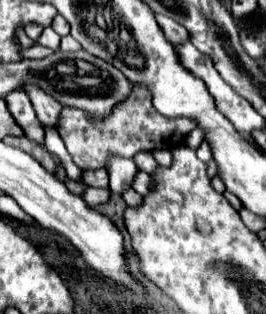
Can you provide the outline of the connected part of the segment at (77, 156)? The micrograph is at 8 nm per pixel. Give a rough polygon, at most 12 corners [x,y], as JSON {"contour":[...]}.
{"contour":[[151,90],[131,96],[99,124],[63,108],[59,136],[81,170],[109,154],[177,148],[195,120],[161,116]]}

